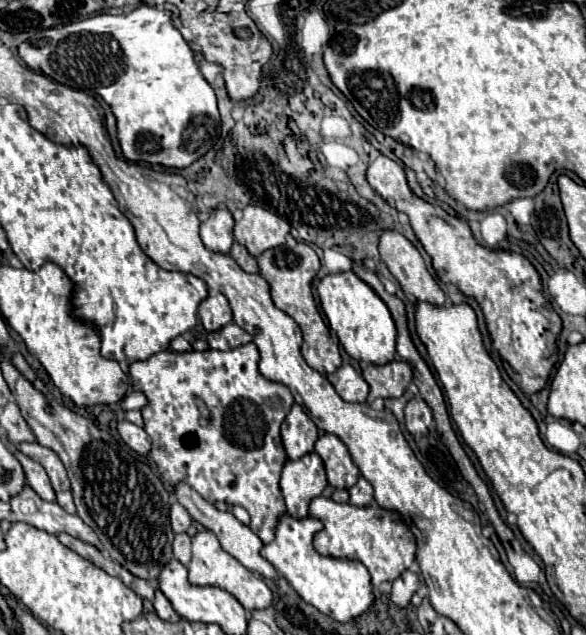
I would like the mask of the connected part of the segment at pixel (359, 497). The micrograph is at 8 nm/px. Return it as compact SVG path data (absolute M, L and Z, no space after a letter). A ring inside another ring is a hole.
M359 477L359 481L349 489L349 503L355 507L367 507L373 503L373 487L365 477Z

